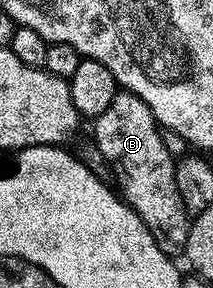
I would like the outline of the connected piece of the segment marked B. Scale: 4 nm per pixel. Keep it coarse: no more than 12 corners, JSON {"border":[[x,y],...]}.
{"border":[[116,90],[93,120],[122,198],[161,253],[191,219],[149,105]]}

